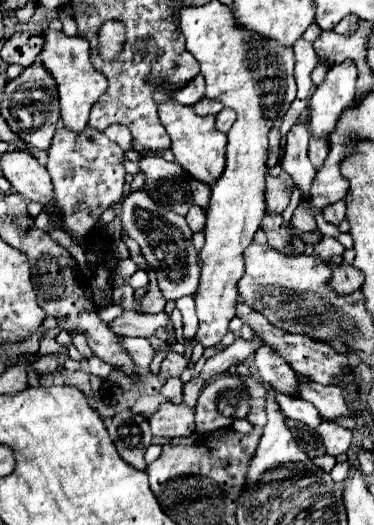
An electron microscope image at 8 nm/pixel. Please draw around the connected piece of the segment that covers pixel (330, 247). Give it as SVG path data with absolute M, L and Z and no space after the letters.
M321 238L321 242L317 242L315 246L313 246L313 252L321 258L321 260L329 260L331 256L335 256L335 254L343 254L343 246L335 240L335 238Z

